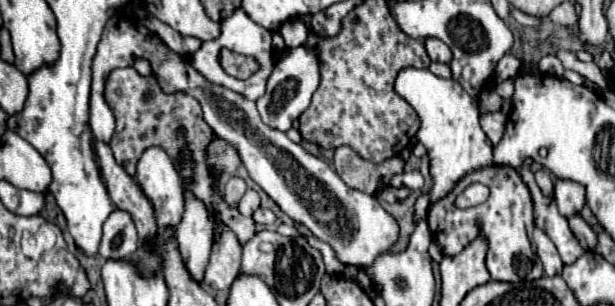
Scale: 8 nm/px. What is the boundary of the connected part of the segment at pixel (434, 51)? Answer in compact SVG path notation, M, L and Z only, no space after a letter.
M428 38L426 40L426 50L428 50L428 56L432 62L442 62L442 64L448 64L452 60L452 52L450 48L438 40L438 38Z

